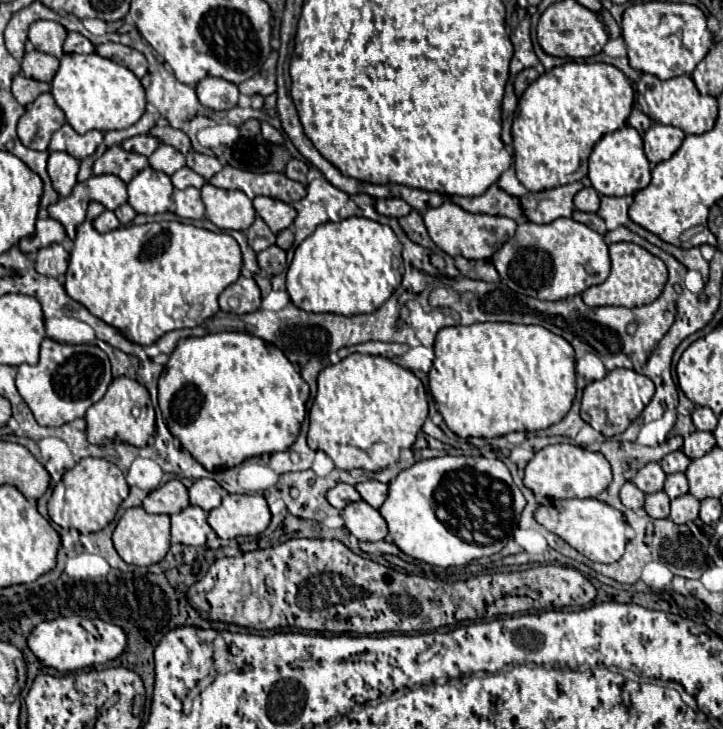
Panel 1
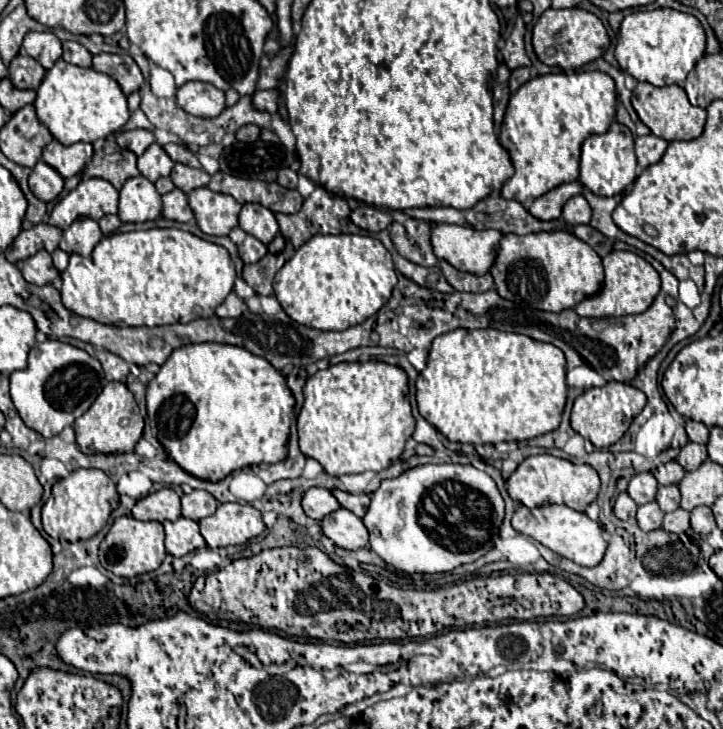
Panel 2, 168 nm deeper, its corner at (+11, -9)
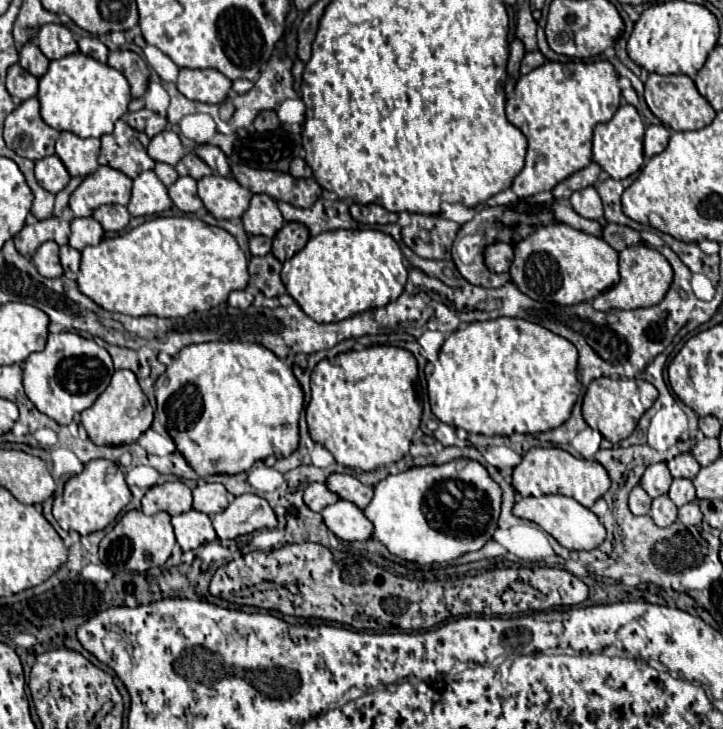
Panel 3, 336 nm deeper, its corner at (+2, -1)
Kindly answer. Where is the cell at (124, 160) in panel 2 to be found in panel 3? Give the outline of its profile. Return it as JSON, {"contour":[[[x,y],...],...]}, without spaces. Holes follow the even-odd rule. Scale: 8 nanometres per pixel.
{"contour":[[[118,120],[112,134],[102,136],[102,148],[98,162],[114,170],[124,172],[128,178],[136,178],[140,172],[154,168],[154,160],[146,154],[150,138],[138,130],[132,130],[124,120]]]}

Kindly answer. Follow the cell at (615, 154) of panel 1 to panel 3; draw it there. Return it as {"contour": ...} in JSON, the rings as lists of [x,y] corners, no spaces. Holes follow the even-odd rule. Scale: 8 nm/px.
{"contour":[[[630,104],[620,106],[610,122],[598,124],[594,128],[592,162],[596,162],[614,180],[628,178],[630,174],[634,174],[642,168],[642,162],[644,162],[644,148],[642,148],[644,132],[646,132],[646,124],[640,118],[640,114],[636,112],[636,108],[630,106]]]}

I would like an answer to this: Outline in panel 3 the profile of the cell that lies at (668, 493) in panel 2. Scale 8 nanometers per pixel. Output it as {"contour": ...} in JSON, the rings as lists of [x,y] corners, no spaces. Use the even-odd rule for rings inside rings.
{"contour":[[[676,478],[670,486],[670,492],[668,492],[670,500],[680,508],[692,500],[696,500],[696,492],[694,492],[694,486],[690,480],[686,478]]]}

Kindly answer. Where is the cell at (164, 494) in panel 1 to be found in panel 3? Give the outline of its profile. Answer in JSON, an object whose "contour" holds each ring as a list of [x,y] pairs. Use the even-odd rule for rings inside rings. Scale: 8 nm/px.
{"contour":[[[180,480],[152,486],[142,498],[144,514],[156,514],[156,512],[164,510],[170,516],[176,516],[176,514],[188,512],[190,508],[192,508],[192,492]]]}

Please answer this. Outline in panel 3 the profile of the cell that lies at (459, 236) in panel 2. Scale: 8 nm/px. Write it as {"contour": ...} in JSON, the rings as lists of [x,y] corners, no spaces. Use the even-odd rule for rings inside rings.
{"contour":[[[496,240],[484,250],[484,262],[490,272],[508,272],[512,258],[514,258],[512,246],[506,242]]]}

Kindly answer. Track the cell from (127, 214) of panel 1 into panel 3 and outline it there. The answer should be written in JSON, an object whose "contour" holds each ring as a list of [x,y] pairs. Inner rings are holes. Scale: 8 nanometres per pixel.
{"contour":[[[118,204],[100,206],[92,216],[102,224],[106,232],[120,232],[126,228],[130,220],[130,212],[126,210],[126,206],[118,206]]]}

